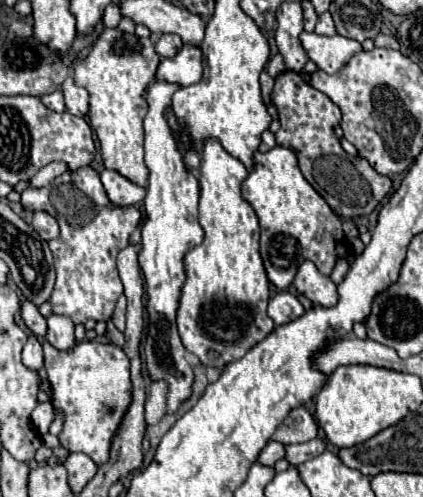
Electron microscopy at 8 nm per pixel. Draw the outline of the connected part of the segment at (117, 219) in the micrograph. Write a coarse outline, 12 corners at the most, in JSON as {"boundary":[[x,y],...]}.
{"boundary":[[103,183],[21,193],[57,219],[49,241],[55,315],[109,321],[123,283],[115,259],[139,223]]}

